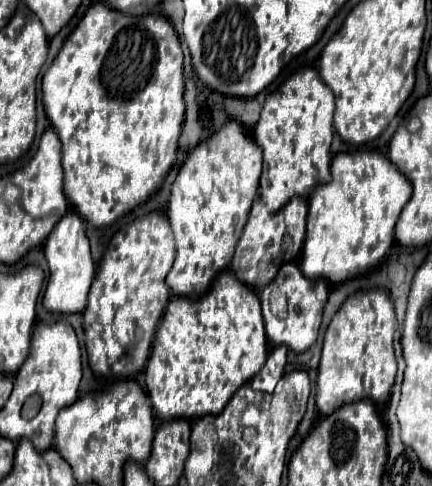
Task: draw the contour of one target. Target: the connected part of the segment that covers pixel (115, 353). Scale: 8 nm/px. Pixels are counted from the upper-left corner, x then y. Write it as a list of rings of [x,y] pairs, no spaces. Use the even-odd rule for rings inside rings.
[[[158,211],[134,219],[113,236],[98,265],[84,309],[88,363],[94,375],[124,379],[144,367],[156,325],[170,301],[166,275],[172,263],[174,239],[170,223]]]

